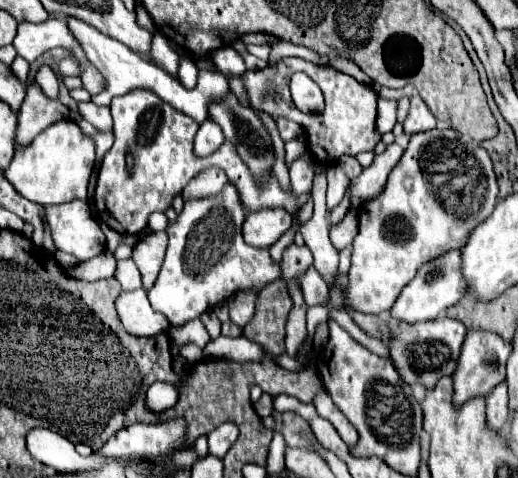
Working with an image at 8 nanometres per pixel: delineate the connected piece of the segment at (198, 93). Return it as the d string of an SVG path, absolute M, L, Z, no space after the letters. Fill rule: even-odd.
M69 16L67 26L69 26L71 34L77 38L77 42L81 44L81 50L85 52L85 56L101 70L101 74L107 80L107 90L91 98L98 106L110 106L113 96L127 94L133 88L147 88L147 90L153 90L157 96L161 96L165 102L169 102L173 108L185 112L187 116L191 116L197 124L201 125L203 120L207 118L209 104L227 94L227 84L221 84L221 74L219 72L200 69L197 86L193 90L187 90L187 88L181 86L179 80L171 80L171 76L165 70L161 70L159 66L155 66L151 62L145 62L135 52L129 52L129 48L125 48L125 44L97 32L93 26L85 24L83 20L77 20L77 18Z

